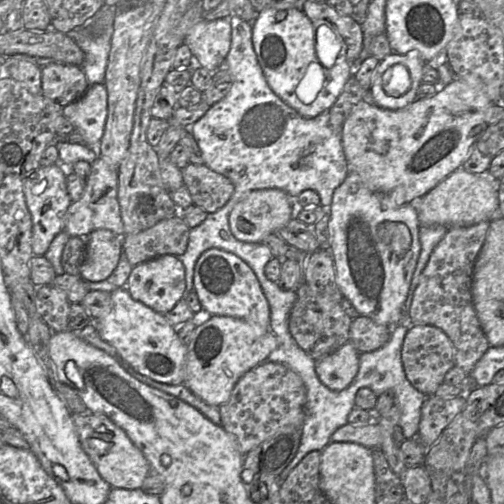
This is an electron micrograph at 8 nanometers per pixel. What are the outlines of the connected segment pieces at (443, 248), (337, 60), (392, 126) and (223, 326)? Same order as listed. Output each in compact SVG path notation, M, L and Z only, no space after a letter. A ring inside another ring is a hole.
M481 221L471 226L448 228L420 275L409 310L414 325L431 325L446 333L455 349L455 366L468 376L490 347L472 300L474 263L489 226L490 221Z
M266 8L252 25L252 43L263 70L265 79L272 91L287 105L306 118L328 112L340 95L345 83L352 76L351 63L337 56L333 45L332 66L326 67L316 51L316 32L310 19L297 8L277 10Z
M455 77L449 84L428 98L416 98L398 110L384 109L371 100L360 101L343 123L341 143L348 173L355 172L363 184L373 192L390 193L396 187L405 190L405 202L418 201L439 182L460 168L472 147L489 125L492 101L478 89Z
M212 315L204 324L197 326L193 338L187 345L184 385L204 402L219 407L226 403L237 381L250 369L267 360L278 346L278 340L271 331L258 331L245 320Z

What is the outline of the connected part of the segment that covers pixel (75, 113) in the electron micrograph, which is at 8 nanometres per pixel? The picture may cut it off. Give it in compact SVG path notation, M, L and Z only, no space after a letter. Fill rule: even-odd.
M104 83L93 84L82 97L62 109L75 128L79 128L84 144L98 147L107 119L107 89Z

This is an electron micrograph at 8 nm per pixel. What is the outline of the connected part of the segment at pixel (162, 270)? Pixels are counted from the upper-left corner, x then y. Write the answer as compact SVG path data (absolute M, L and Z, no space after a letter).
M174 255L153 258L133 267L125 288L134 300L166 314L184 296L185 267Z

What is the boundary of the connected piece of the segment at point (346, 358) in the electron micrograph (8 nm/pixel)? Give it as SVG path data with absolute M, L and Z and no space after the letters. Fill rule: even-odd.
M351 342L315 361L319 380L332 391L346 389L356 378L360 352Z

